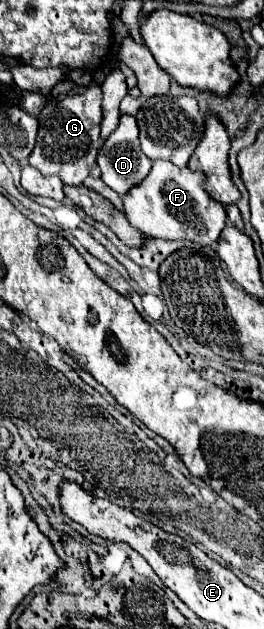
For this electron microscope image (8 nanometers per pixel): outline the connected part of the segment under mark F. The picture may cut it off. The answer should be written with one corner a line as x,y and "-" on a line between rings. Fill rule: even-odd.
154,161
144,183
132,187
132,191
122,197
122,203
128,221
144,237
190,239
200,245
212,245
226,225
226,207
204,191
204,173
190,171
188,167
180,169
168,161

